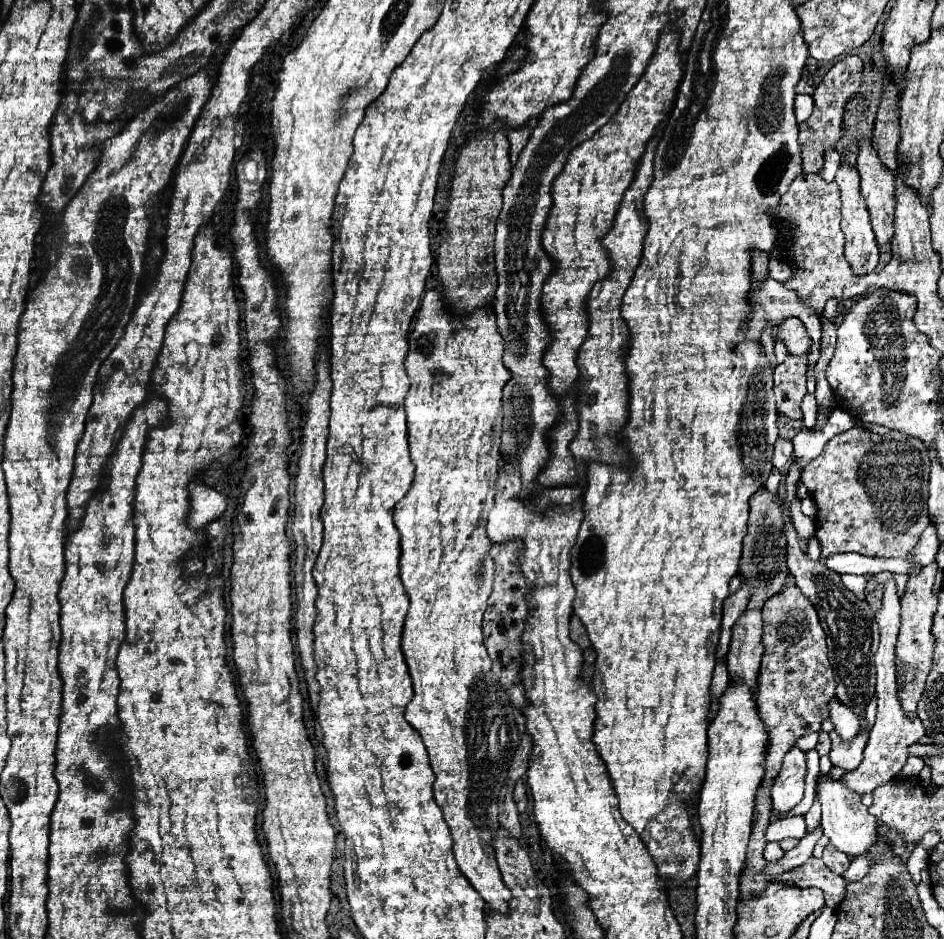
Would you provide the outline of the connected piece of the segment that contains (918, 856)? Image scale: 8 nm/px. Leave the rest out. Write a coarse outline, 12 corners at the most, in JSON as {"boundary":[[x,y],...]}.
{"boundary":[[922,842],[916,844],[906,866],[914,883],[921,882],[921,871],[928,854]]}

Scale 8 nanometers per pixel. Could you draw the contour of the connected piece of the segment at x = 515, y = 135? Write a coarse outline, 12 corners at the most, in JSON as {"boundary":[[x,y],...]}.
{"boundary":[[518,128],[506,134],[510,162],[516,164],[532,128]]}

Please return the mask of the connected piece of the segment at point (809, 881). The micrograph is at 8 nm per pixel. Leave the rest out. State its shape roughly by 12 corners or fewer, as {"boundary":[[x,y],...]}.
{"boundary":[[818,858],[788,872],[782,884],[816,886],[826,906],[836,908],[846,892],[846,880]]}

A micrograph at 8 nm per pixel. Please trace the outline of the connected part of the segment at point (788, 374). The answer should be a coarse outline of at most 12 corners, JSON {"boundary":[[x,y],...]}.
{"boundary":[[788,356],[774,370],[778,414],[802,418],[806,356]]}

